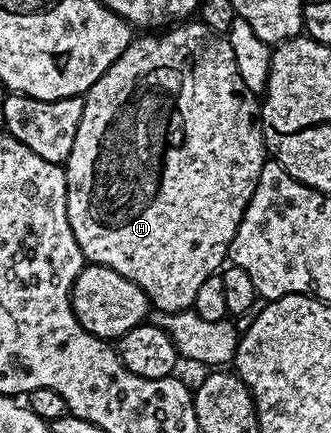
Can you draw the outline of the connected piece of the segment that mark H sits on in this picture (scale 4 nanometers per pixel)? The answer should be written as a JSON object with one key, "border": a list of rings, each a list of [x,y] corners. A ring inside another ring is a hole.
{"border":[[[188,20],[168,29],[145,33],[148,34],[145,38],[137,37],[124,49],[122,56],[118,56],[118,60],[110,64],[108,71],[91,86],[88,93],[83,95],[82,120],[78,120],[74,148],[70,148],[64,175],[68,185],[66,212],[74,240],[78,240],[78,248],[85,259],[97,266],[110,268],[118,272],[118,276],[126,276],[126,280],[138,284],[138,288],[146,292],[149,303],[159,313],[177,314],[192,309],[198,288],[202,288],[204,281],[225,265],[236,241],[236,229],[240,226],[248,201],[256,191],[258,176],[266,161],[266,147],[264,129],[260,123],[260,102],[257,95],[246,88],[246,83],[242,81],[242,75],[238,72],[238,60],[234,60],[234,48],[230,48],[227,37],[214,32],[199,20]]]}

